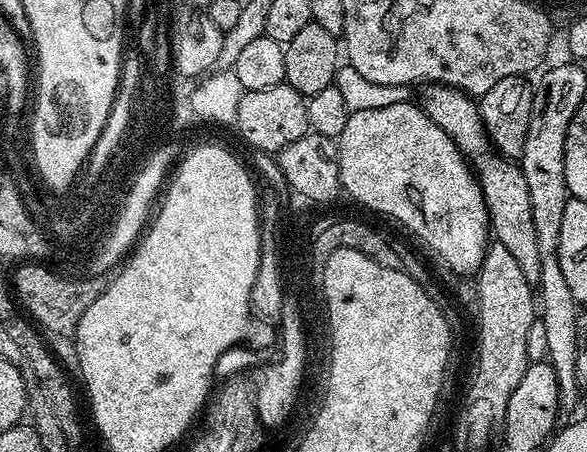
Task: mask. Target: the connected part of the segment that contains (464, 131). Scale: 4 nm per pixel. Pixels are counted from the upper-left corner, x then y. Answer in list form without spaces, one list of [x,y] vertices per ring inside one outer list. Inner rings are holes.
[[[428,83],[417,95],[418,104],[423,107],[432,121],[450,135],[473,164],[479,187],[483,191],[483,200],[487,206],[487,222],[494,242],[505,245],[509,254],[515,258],[525,281],[538,284],[541,277],[541,253],[537,249],[537,233],[533,230],[533,209],[529,205],[529,188],[525,186],[523,170],[518,162],[493,150],[487,131],[483,127],[479,103],[472,96],[465,95],[455,87],[446,87],[444,83]]]

